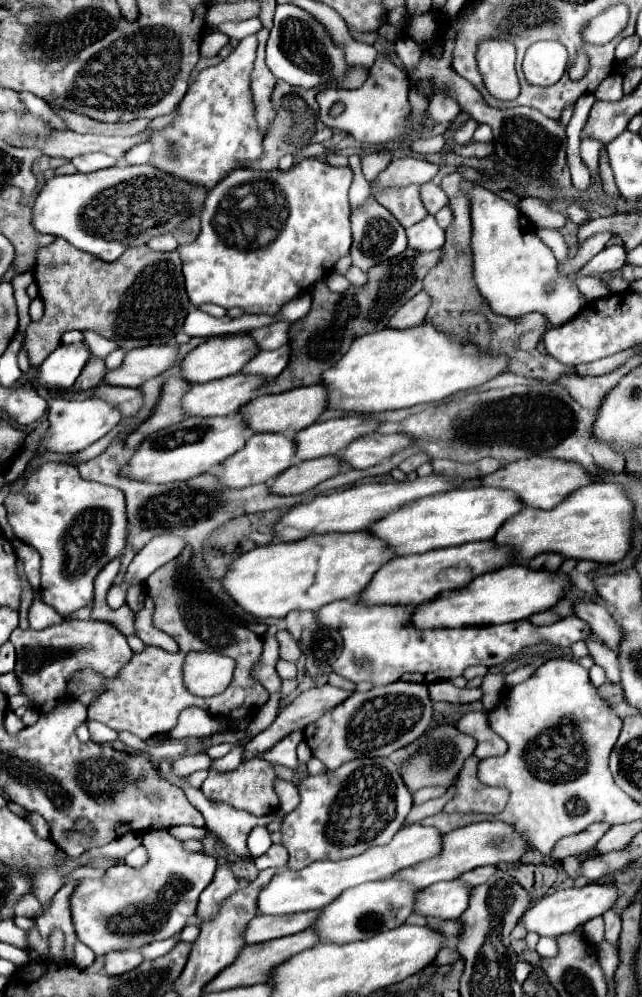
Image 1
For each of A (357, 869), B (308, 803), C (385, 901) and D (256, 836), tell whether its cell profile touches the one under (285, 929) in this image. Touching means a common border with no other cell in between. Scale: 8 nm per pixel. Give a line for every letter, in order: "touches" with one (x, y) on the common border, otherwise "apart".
A: touches (290, 913)
B: apart
C: touches (315, 919)
D: apart

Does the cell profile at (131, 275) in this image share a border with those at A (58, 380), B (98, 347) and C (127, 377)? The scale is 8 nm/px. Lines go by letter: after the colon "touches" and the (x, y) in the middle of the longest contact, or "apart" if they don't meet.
A: touches (48, 355)
B: touches (102, 335)
C: touches (150, 345)

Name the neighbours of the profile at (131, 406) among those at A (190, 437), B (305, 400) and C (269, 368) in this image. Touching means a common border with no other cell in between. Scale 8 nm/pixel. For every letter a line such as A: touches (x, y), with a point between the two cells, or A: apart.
A: apart
B: apart
C: apart

